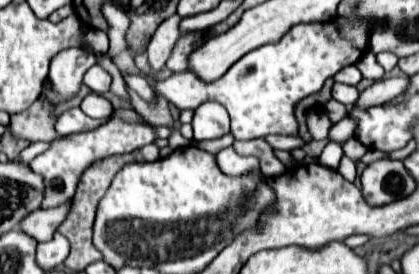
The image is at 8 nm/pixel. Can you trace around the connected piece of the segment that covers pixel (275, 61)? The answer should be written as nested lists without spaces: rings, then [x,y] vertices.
[[[334,18],[334,22],[324,22],[324,24],[298,24],[292,26],[278,42],[260,46],[258,50],[252,50],[246,56],[242,56],[222,78],[214,82],[204,82],[194,72],[182,72],[182,74],[172,74],[166,80],[160,80],[158,84],[154,82],[152,88],[162,96],[166,96],[168,102],[172,102],[178,110],[196,110],[204,102],[222,104],[230,114],[230,126],[236,140],[254,140],[254,138],[264,138],[268,134],[298,136],[298,122],[294,120],[296,104],[306,96],[320,92],[324,82],[332,78],[338,70],[356,64],[362,58],[362,54],[366,52],[366,32],[368,28],[360,28],[358,22],[348,24],[342,18],[340,20]]]

